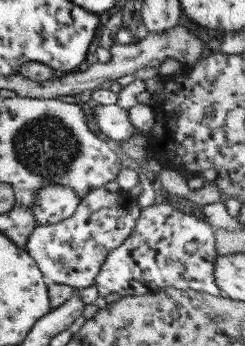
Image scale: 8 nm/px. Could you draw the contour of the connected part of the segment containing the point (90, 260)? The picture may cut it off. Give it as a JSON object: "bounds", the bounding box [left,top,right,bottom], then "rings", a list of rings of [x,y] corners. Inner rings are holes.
{"bounds":[22,187,140,290],"rings":[[[104,187],[89,190],[74,213],[51,225],[36,225],[22,248],[32,257],[45,281],[71,286],[76,290],[93,285],[106,255],[122,244],[140,214],[136,198],[110,192]]]}

